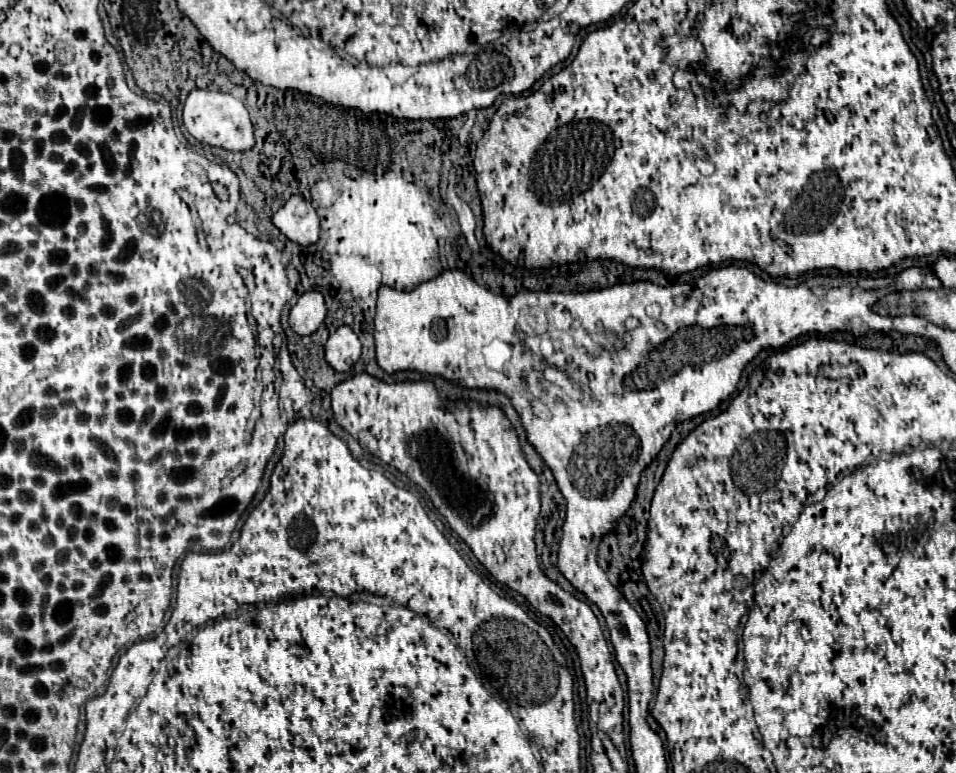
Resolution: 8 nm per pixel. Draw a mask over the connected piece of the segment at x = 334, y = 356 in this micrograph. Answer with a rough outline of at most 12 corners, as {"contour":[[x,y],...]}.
{"contour":[[349,326],[325,344],[325,360],[349,372],[361,356],[361,342]]}

